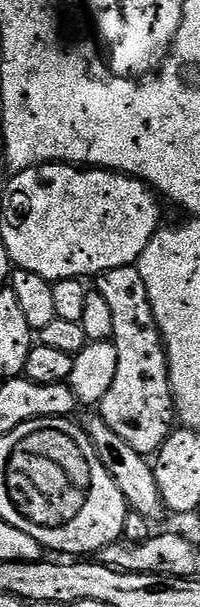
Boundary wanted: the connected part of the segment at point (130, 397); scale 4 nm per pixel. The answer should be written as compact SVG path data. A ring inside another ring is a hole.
M120 266L101 273L96 283L96 291L112 309L113 339L118 355L116 379L108 394L104 394L100 415L120 438L124 438L124 442L128 442L128 446L132 446L132 450L150 458L170 437L176 424L176 409L166 346L150 305L148 286L144 286L144 278L140 278L134 266Z

